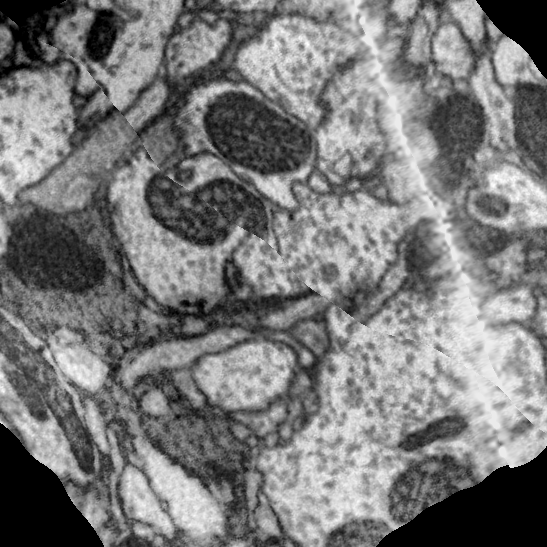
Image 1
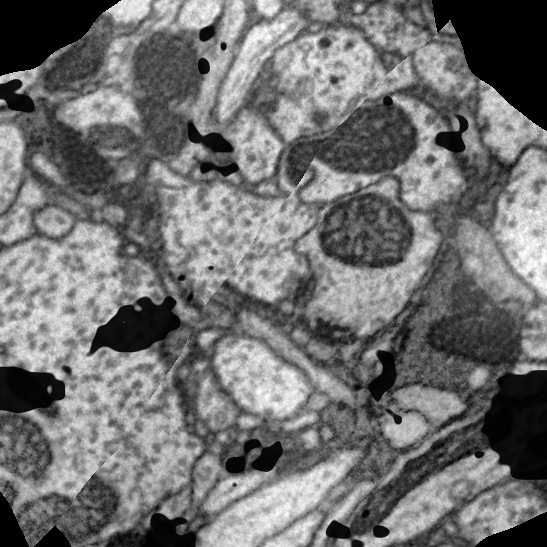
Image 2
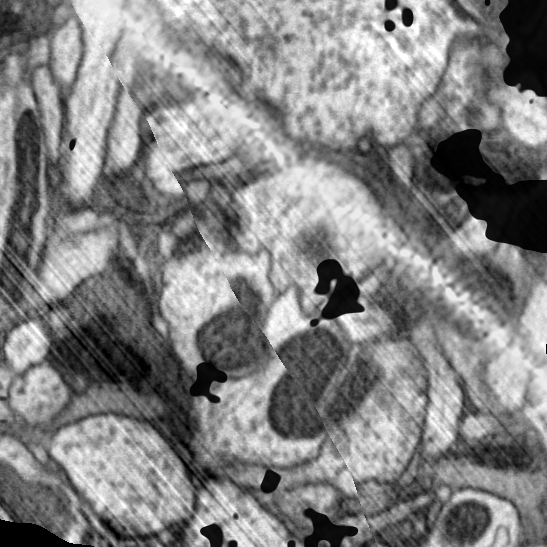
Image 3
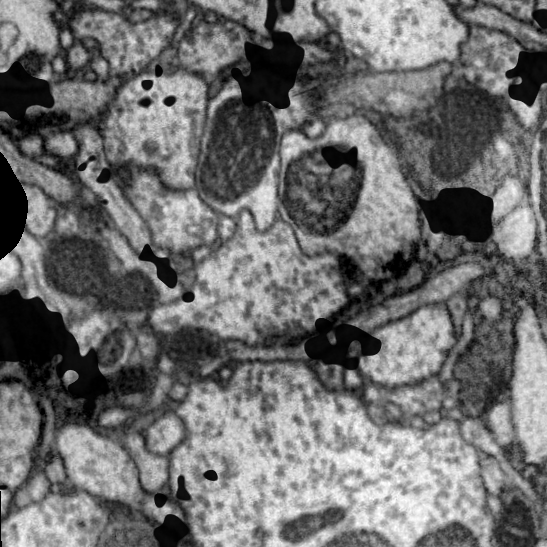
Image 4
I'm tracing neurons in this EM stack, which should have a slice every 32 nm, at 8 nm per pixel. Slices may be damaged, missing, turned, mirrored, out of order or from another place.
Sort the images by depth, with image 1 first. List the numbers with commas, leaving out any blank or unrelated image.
1, 4, 2, 3

